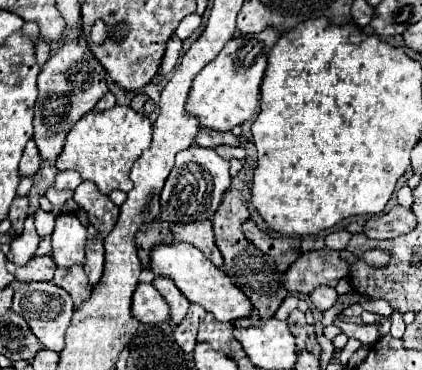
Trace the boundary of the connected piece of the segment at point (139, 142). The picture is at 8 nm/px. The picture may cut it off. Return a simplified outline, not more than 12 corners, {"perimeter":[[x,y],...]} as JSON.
{"perimeter":[[130,106],[86,112],[58,170],[102,194],[132,188],[152,124]]}

